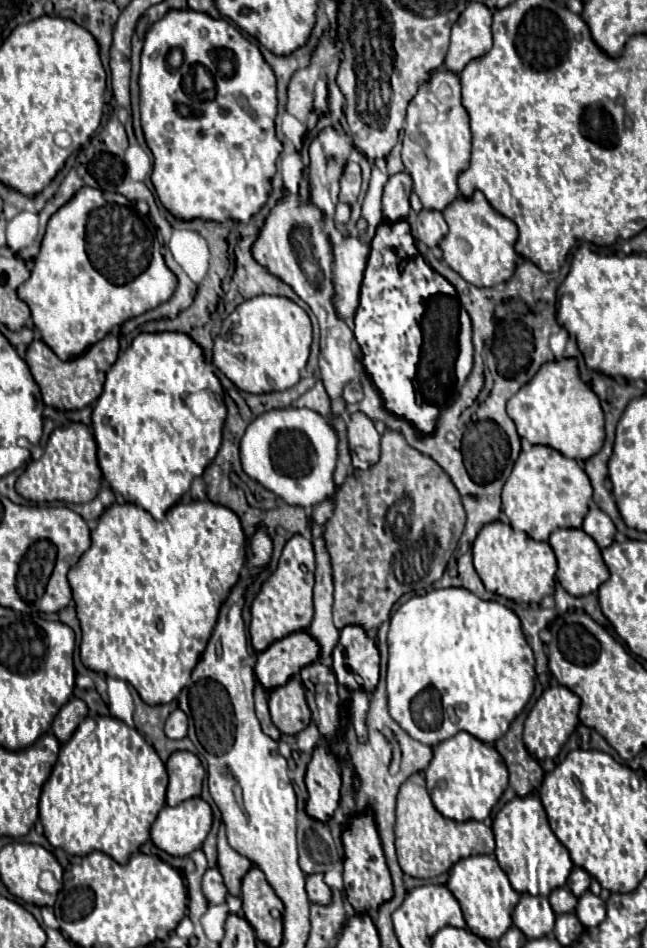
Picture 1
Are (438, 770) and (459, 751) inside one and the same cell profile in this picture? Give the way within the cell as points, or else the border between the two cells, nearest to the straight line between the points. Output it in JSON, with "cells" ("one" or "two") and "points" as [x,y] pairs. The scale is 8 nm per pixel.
{"cells":"one","points":[[445,757]]}

